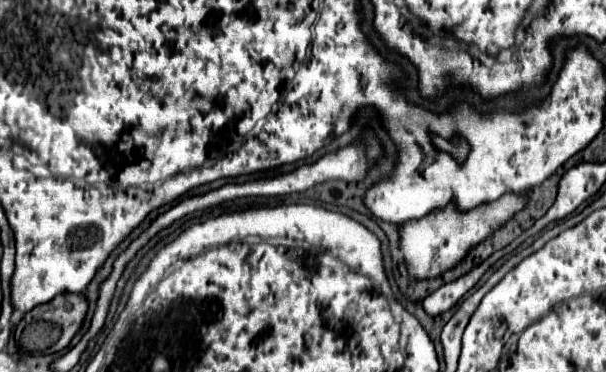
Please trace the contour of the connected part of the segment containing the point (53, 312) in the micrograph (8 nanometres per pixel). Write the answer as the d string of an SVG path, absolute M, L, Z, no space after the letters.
M61 293L57 295L51 303L39 305L35 307L27 317L33 319L43 319L43 321L55 321L63 327L63 335L61 339L55 343L55 353L65 349L71 339L75 337L75 333L81 329L83 319L87 315L87 297L83 293Z

